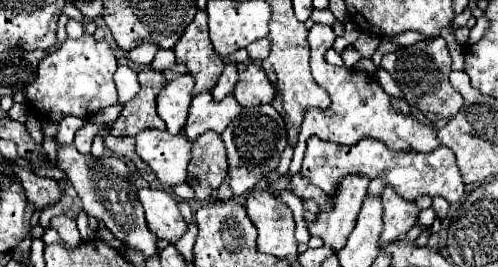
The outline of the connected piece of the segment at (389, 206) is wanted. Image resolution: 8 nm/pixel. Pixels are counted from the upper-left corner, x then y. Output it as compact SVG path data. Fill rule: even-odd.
M386 186L382 192L382 202L384 202L384 230L382 230L380 244L384 246L398 240L402 234L406 234L416 224L420 208L431 207L432 198L420 196L414 204L398 196L394 188ZM416 205L419 208L416 208Z

